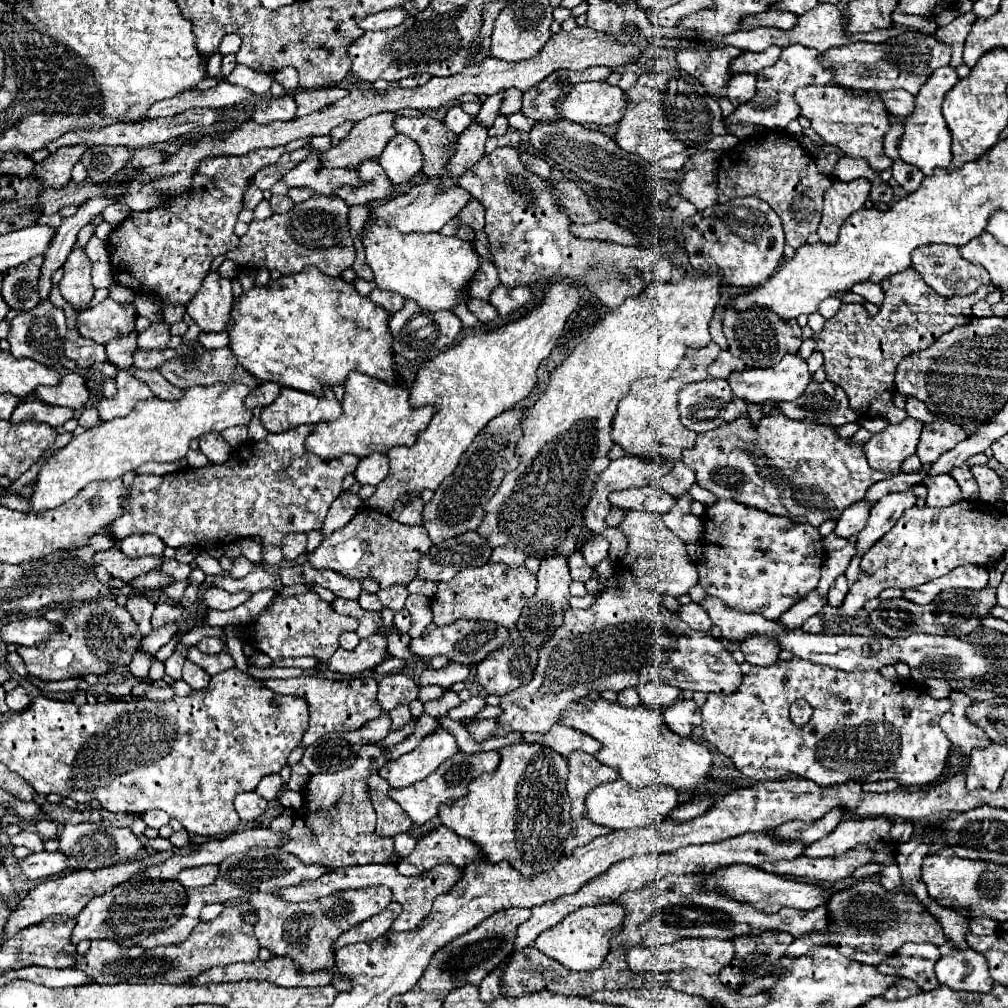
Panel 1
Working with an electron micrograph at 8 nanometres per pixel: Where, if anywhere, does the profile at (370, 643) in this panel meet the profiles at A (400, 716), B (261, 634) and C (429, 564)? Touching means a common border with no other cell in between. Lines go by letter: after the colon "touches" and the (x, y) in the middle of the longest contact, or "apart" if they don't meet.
A: apart
B: touches (332, 655)
C: apart

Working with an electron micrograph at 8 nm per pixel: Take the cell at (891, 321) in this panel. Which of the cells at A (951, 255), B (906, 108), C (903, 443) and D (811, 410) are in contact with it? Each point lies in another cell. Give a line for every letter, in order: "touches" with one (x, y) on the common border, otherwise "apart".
A: touches (939, 293)
B: apart
C: touches (897, 422)
D: touches (847, 396)

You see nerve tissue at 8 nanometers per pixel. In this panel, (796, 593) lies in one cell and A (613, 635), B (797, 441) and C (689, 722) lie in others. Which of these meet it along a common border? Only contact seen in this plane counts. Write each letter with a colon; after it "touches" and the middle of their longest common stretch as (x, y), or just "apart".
A: touches (696, 573)
B: touches (767, 511)
C: apart

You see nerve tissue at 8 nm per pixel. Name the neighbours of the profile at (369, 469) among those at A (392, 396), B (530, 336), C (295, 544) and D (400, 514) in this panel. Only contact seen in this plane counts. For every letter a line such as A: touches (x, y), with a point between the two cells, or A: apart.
A: touches (374, 453)
B: touches (388, 470)
C: apart
D: apart

